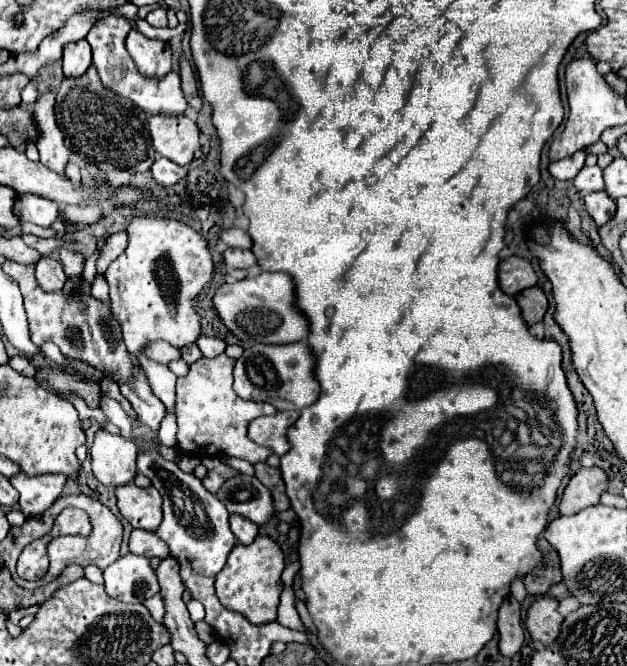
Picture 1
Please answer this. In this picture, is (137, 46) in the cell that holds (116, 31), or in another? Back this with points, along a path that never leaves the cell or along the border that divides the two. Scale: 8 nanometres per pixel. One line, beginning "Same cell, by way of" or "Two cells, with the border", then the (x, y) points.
Two cells, with the border (134, 27), (126, 37), (125, 46), (128, 48), (128, 53), (132, 56), (138, 71), (144, 77), (149, 78), (165, 77), (172, 71)

